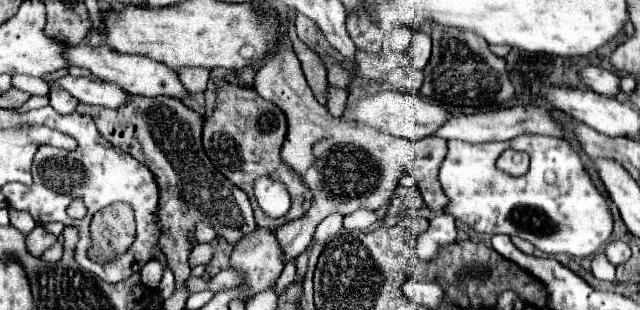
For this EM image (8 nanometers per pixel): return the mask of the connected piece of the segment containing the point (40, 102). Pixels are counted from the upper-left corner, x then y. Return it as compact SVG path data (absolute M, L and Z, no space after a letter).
M32 96L24 106L16 108L16 112L28 112L28 110L34 110L34 108L44 108L48 106L48 96Z

